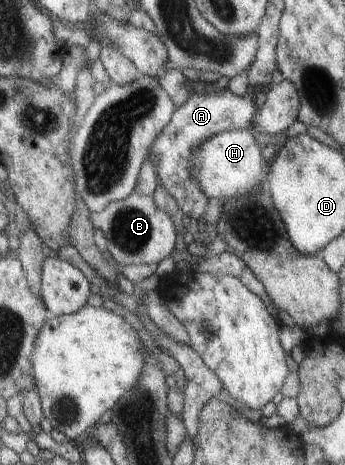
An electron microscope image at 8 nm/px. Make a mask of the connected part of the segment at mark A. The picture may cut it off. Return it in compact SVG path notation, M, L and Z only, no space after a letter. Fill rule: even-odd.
M222 84L213 94L192 94L187 101L175 109L169 122L153 139L148 156L154 158L156 186L161 187L174 201L183 216L202 220L208 199L201 192L197 179L192 176L190 158L194 150L202 142L220 132L248 128L252 123L252 115L256 113L256 105L250 92L244 97L231 94Z

